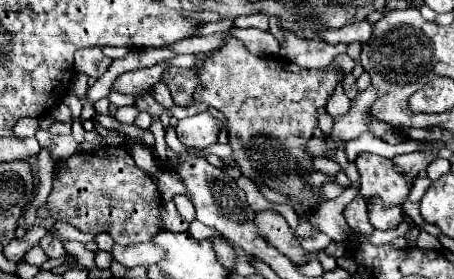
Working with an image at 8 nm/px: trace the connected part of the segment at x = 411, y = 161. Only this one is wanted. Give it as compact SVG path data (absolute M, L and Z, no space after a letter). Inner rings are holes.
M413 152L413 154L395 156L395 158L391 158L391 162L393 162L395 166L401 166L401 168L403 168L405 178L415 180L417 172L419 172L419 170L425 170L435 158L437 158L437 154L433 154L433 152Z

